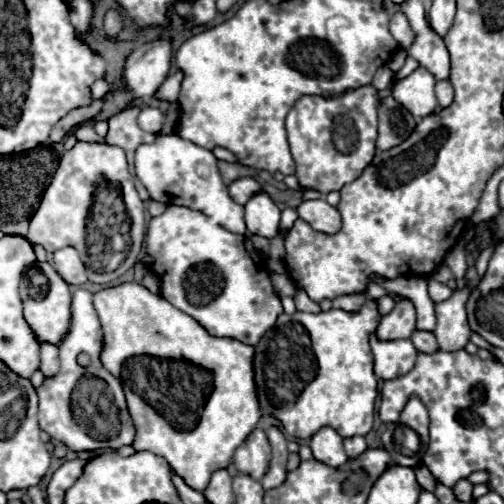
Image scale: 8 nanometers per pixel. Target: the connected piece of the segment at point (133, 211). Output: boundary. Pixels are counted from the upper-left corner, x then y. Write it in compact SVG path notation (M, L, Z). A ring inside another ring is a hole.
M76 143L70 151L66 151L60 159L60 165L58 165L58 171L54 173L52 183L48 185L40 201L40 207L30 219L30 231L26 239L32 245L42 245L48 253L54 253L62 247L74 247L82 255L86 255L86 219L88 219L92 201L94 201L96 183L100 179L108 179L108 183L114 183L120 187L126 213L132 221L132 227L130 227L132 247L130 247L128 259L114 271L114 279L98 279L98 273L90 273L92 283L110 283L110 281L116 281L120 275L124 275L136 263L140 249L142 249L144 233L146 233L146 207L144 207L144 201L138 197L138 191L134 189L134 181L128 171L126 155L120 147L112 147L106 143Z

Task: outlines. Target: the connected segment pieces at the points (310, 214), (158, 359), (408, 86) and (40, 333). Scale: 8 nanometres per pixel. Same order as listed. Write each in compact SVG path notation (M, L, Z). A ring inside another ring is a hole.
M326 199L302 201L296 211L298 211L300 219L310 223L310 227L320 233L336 233L342 227L338 209L332 207Z
M122 283L118 287L98 291L94 295L94 309L104 329L104 351L100 357L102 365L122 381L128 411L136 427L136 439L132 447L136 451L150 451L164 457L188 487L204 491L210 483L212 471L226 469L232 463L236 447L244 443L244 439L262 417L252 375L254 349L236 339L212 337L200 323L196 323L196 319L172 307L166 299L150 293L138 283ZM152 401L172 403L170 417L162 415L162 411L158 411Z
M418 67L416 71L412 71L408 77L400 79L394 85L392 97L398 103L402 103L418 121L430 115L438 105L434 95L434 85L436 85L434 75L430 71L424 71L424 67Z
M38 263L38 269L48 277L48 293L44 299L32 299L22 289L24 319L38 343L58 345L70 327L70 287L50 263Z

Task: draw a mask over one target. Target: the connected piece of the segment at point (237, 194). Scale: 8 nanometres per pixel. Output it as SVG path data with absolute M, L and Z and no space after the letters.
M242 177L242 179L236 179L236 181L228 187L228 191L230 191L230 197L232 197L236 203L246 205L252 195L256 195L256 193L262 191L262 185L260 185L254 177Z

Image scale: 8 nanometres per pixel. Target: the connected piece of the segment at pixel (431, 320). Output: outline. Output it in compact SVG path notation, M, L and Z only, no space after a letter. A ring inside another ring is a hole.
M372 277L372 279L386 289L394 289L400 295L406 295L414 303L418 313L418 321L416 321L418 331L434 331L436 325L434 303L428 295L428 285L424 277L398 277L394 281L386 281L380 277Z

